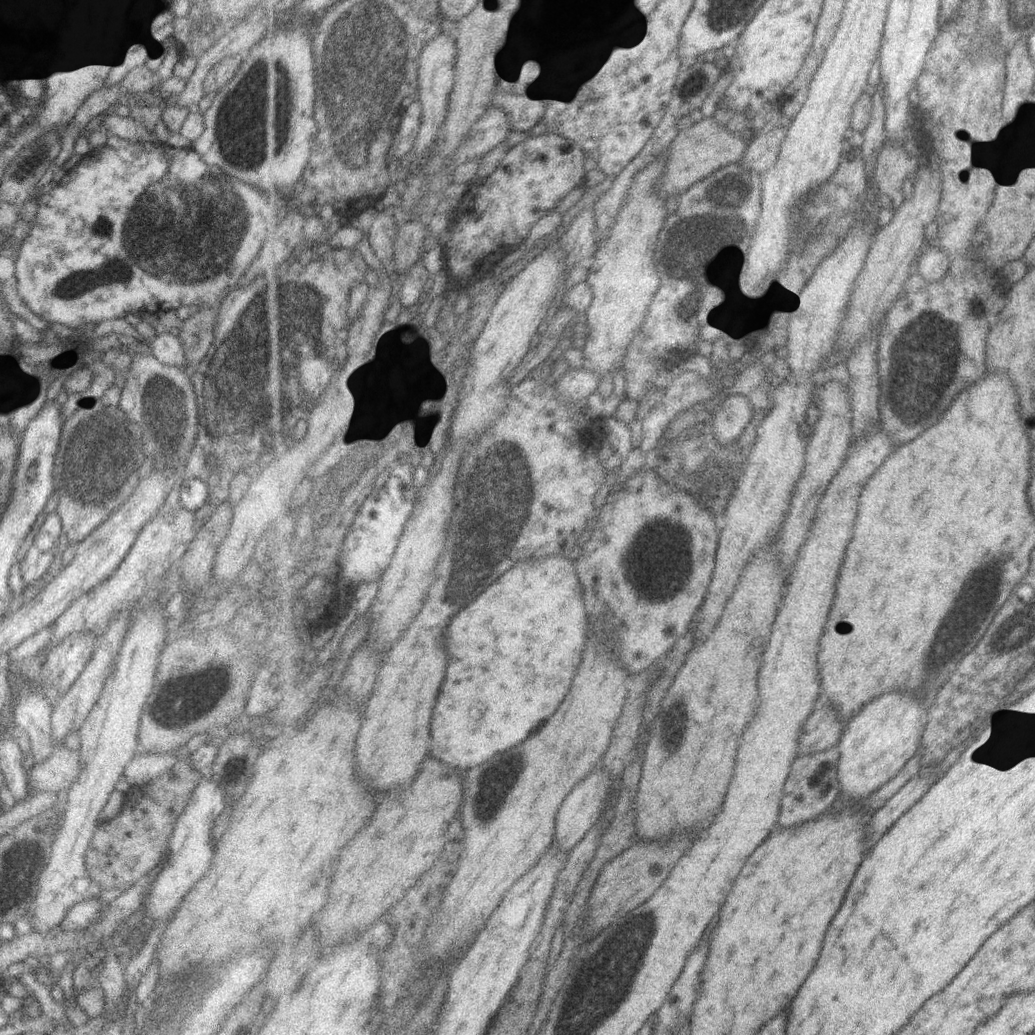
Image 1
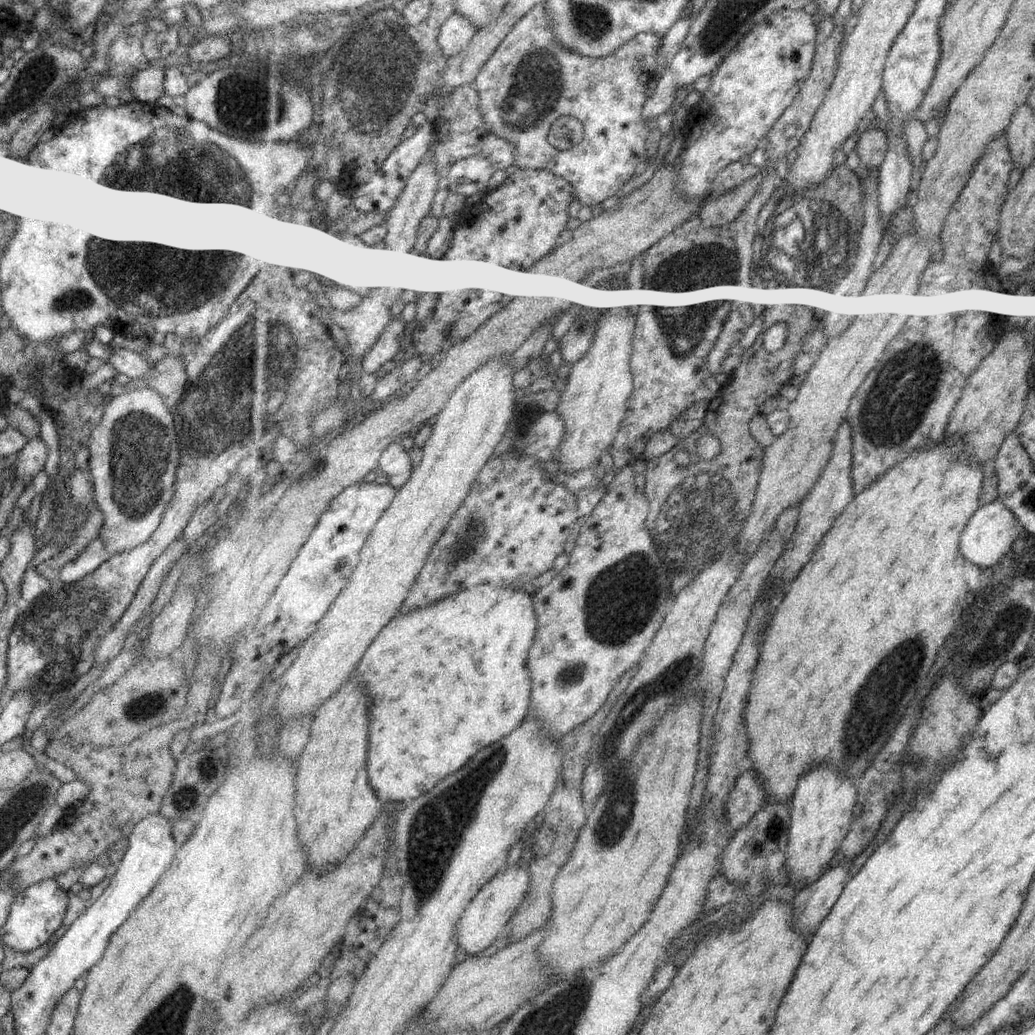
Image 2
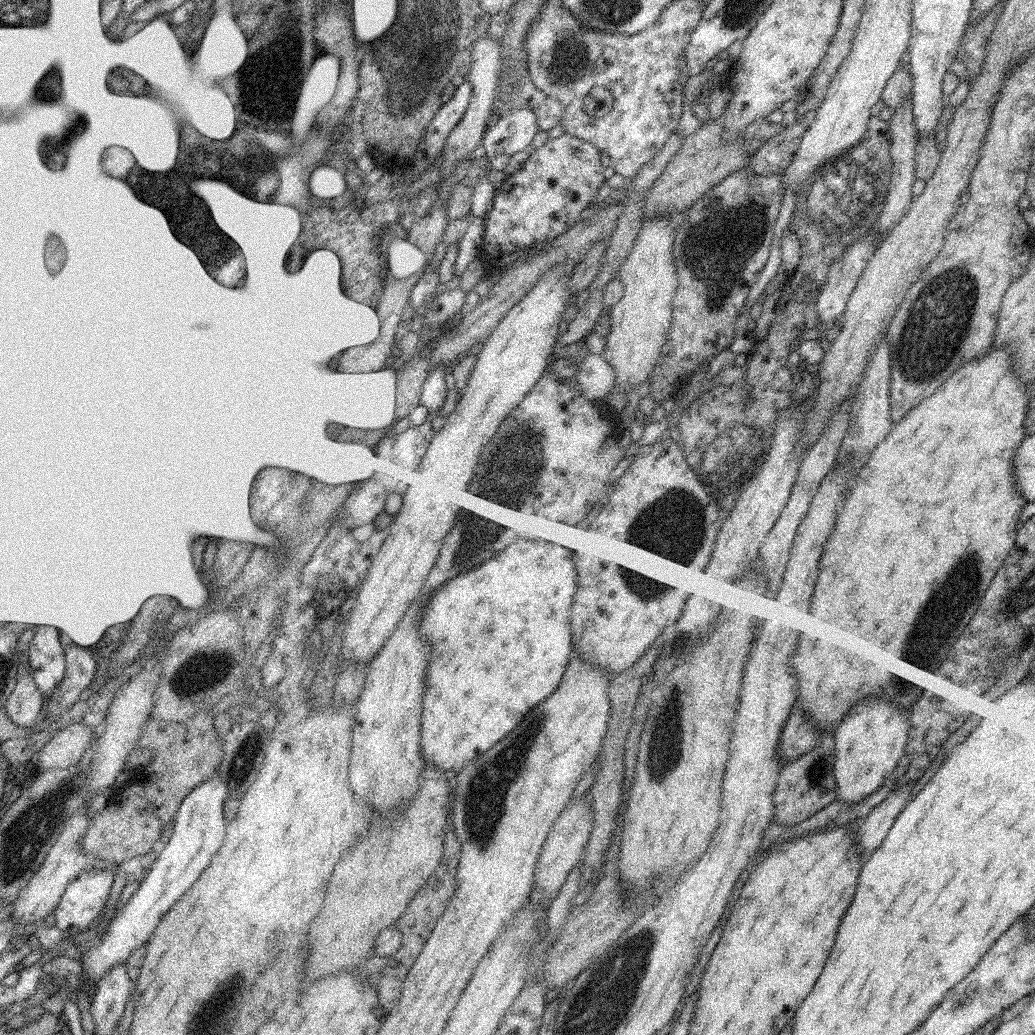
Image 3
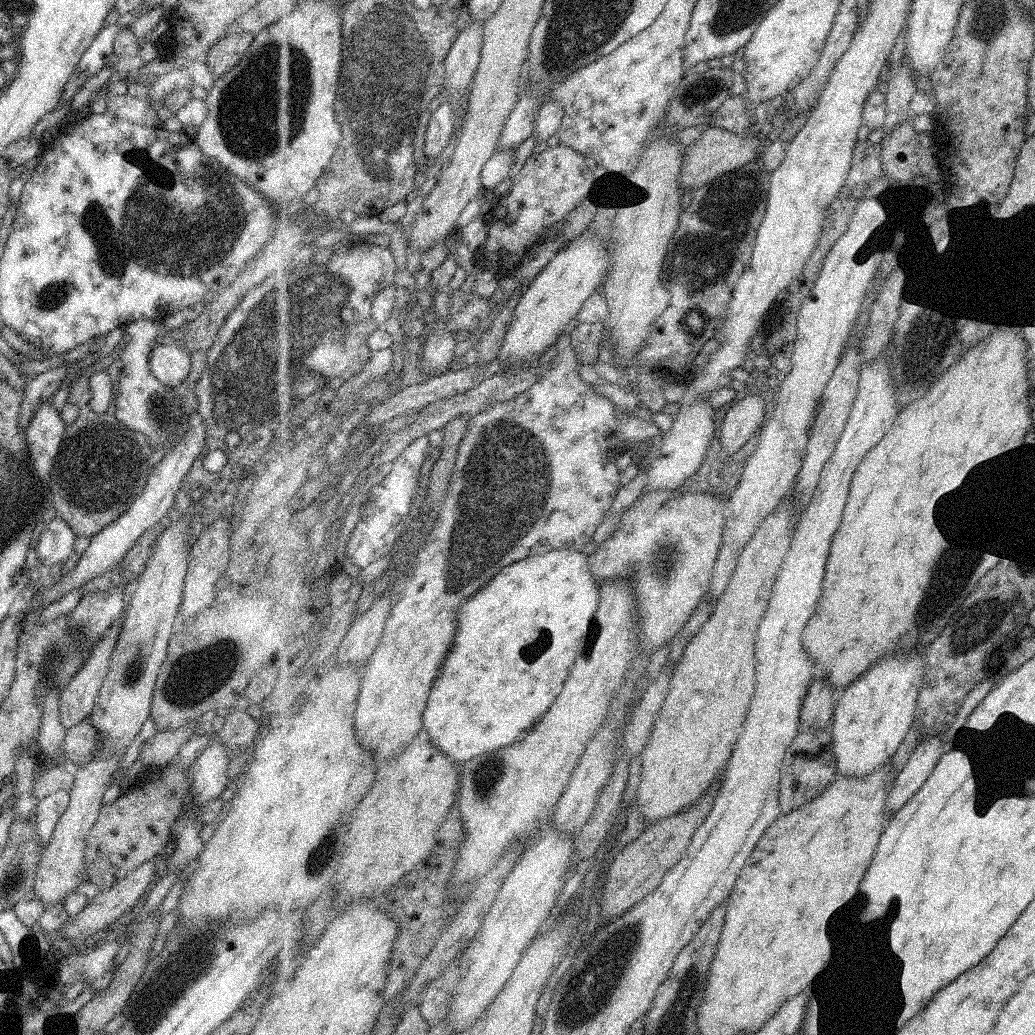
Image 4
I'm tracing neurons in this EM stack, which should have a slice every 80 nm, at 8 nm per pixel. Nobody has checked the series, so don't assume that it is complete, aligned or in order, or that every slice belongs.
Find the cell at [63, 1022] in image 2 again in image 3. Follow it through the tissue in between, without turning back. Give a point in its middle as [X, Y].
[112, 991]

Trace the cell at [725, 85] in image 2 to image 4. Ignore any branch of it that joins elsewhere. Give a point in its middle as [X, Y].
[792, 39]

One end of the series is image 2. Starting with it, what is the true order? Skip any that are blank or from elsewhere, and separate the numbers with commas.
2, 3, 1, 4

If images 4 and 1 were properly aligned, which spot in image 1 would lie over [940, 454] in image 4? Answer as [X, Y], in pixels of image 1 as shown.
[954, 474]

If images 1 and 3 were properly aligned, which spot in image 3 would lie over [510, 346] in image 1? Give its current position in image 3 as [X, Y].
[545, 321]

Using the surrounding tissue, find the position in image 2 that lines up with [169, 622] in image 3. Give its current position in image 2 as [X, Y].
[122, 651]

